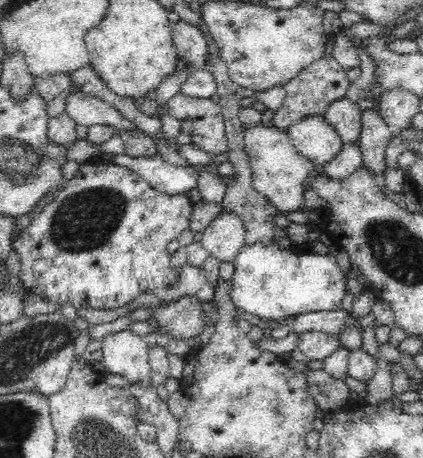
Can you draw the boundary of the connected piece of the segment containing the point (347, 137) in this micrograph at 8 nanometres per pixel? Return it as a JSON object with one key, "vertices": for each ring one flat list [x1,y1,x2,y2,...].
{"vertices":[[346,97,331,104,323,116,324,120,335,128,337,135,342,138,343,143,352,143,361,136,361,108,358,108,351,100,347,100]]}

